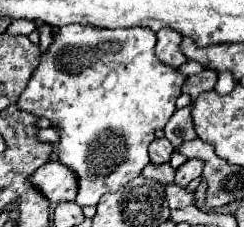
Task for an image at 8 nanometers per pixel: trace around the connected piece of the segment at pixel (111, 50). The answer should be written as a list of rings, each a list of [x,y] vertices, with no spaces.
[[[69,25],[69,27],[61,27],[59,29],[59,37],[53,39],[49,51],[41,57],[41,63],[37,67],[37,71],[33,73],[33,77],[29,79],[25,91],[21,93],[17,107],[23,111],[29,111],[37,117],[47,117],[51,119],[51,125],[57,127],[61,131],[61,139],[59,139],[59,147],[57,147],[57,155],[59,161],[67,167],[71,167],[79,179],[79,193],[75,203],[85,207],[85,205],[97,205],[99,199],[105,193],[113,193],[119,191],[121,187],[125,187],[125,183],[129,183],[131,179],[139,177],[143,167],[149,163],[149,153],[147,153],[147,145],[155,139],[155,129],[163,129],[165,123],[169,121],[169,117],[175,113],[175,99],[181,95],[181,85],[185,81],[185,77],[181,73],[177,73],[173,67],[163,65],[157,57],[155,57],[155,33],[149,31],[147,27],[137,27],[137,29],[95,29],[95,27],[81,27],[81,25]]]

